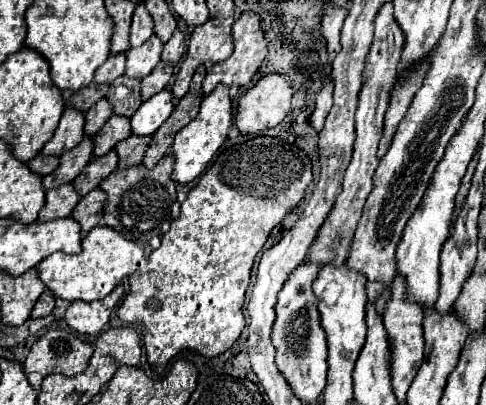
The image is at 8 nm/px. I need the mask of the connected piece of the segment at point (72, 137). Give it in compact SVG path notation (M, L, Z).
M66 106L54 136L42 146L42 154L62 156L66 150L80 144L82 138L84 138L84 112L76 110L74 106Z

